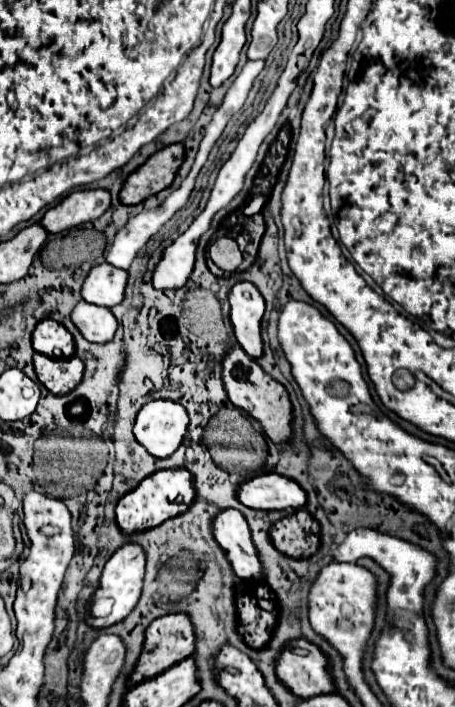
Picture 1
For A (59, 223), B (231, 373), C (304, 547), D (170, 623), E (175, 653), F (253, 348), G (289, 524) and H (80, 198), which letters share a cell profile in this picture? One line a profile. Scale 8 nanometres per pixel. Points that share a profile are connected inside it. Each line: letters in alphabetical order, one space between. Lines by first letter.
A H
B
C G
D E
F

